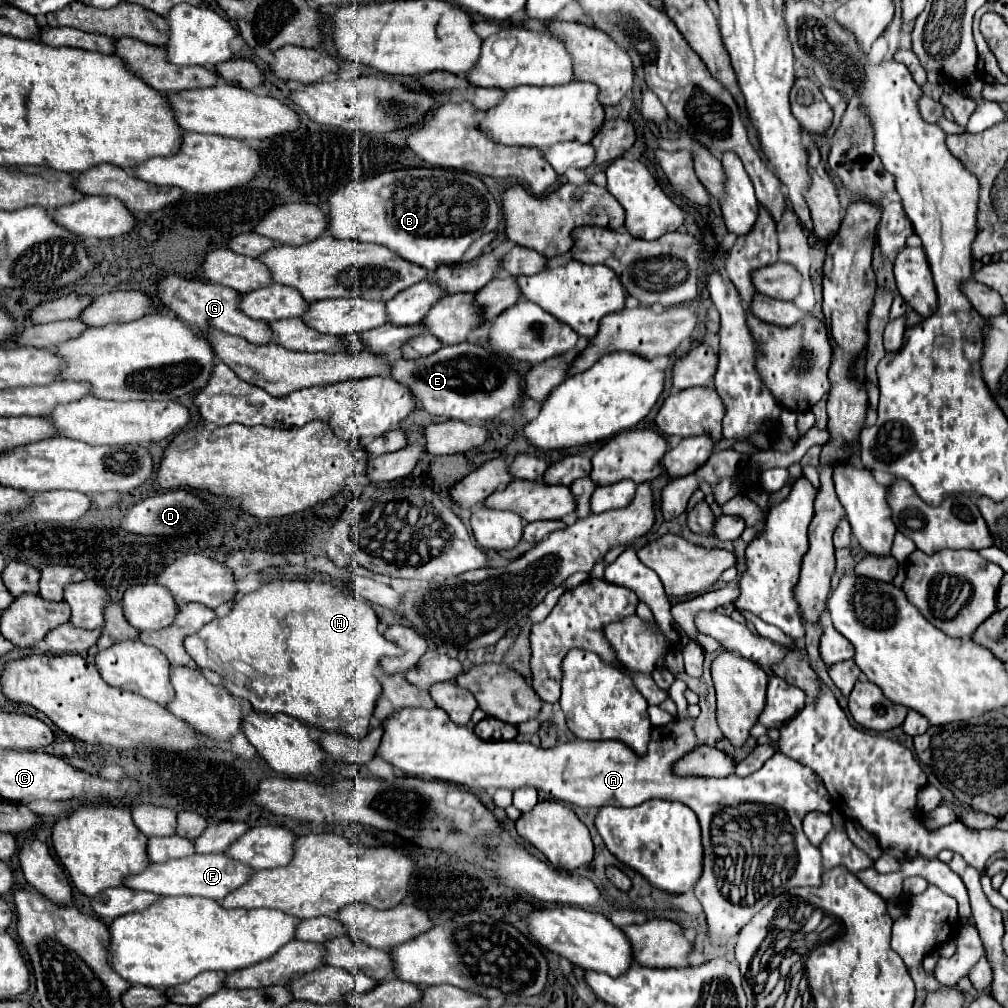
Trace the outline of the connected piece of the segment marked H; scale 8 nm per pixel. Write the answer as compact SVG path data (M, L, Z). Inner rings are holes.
M272 579L264 581L260 589L236 599L226 617L216 617L198 633L188 635L184 645L200 669L222 675L224 687L234 697L248 699L256 711L286 713L324 731L340 731L346 727L352 737L360 739L368 733L370 717L382 691L376 679L380 657L400 655L400 647L384 639L376 625L378 619L370 603L348 591L328 589L324 581Z

